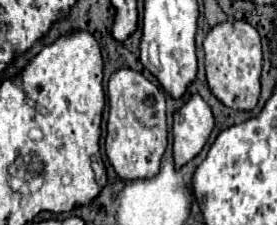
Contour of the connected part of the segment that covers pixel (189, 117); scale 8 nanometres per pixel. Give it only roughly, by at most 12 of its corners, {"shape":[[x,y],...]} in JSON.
{"shape":[[201,95],[173,113],[175,167],[191,161],[213,131]]}

